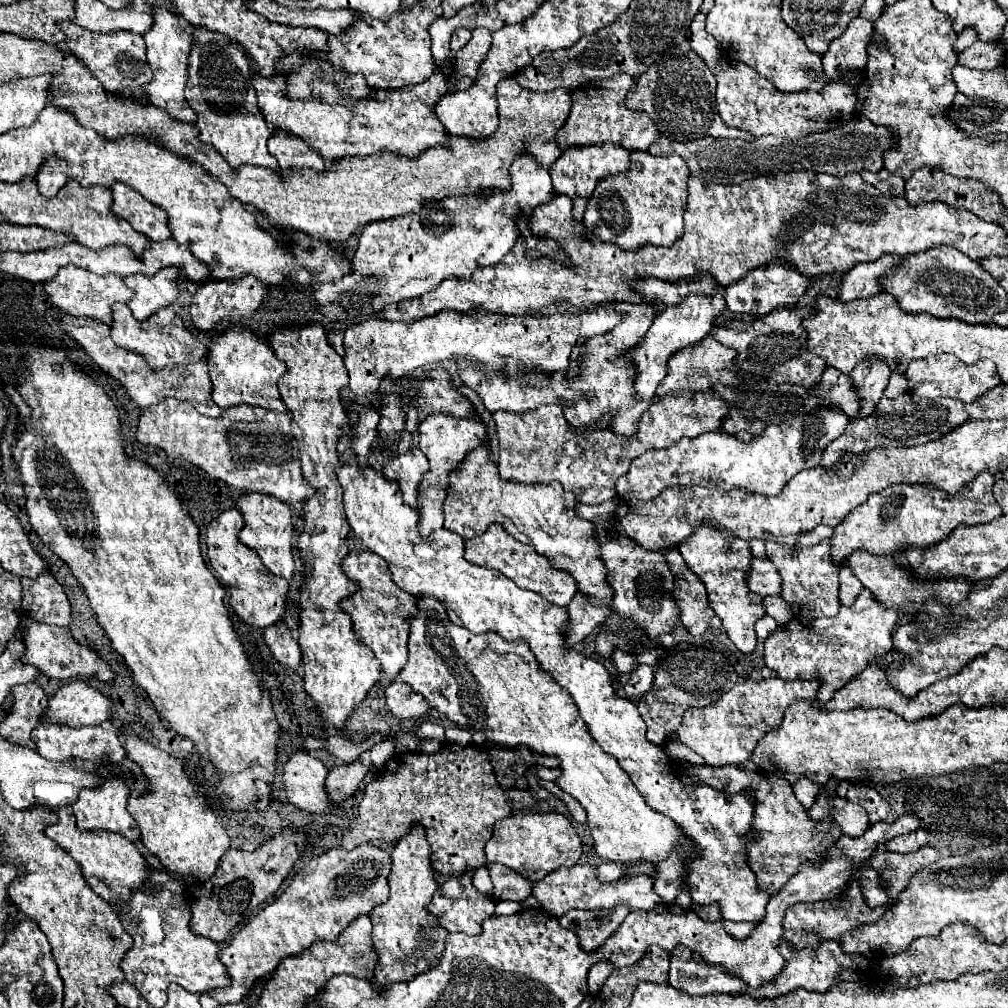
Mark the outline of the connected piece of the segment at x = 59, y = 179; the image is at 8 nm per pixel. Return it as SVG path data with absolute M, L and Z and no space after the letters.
M55 154L45 156L45 162L39 166L39 172L35 176L35 180L39 184L39 192L45 198L53 198L69 182L65 166L67 166L67 162L63 158L59 158Z

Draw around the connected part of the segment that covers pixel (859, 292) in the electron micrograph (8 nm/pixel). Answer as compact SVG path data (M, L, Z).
M881 256L881 260L875 260L873 264L857 264L853 270L849 270L843 276L843 282L837 292L837 300L849 302L855 298L869 298L879 292L877 288L877 276L885 272L885 268L893 268L893 264L899 264L901 256Z

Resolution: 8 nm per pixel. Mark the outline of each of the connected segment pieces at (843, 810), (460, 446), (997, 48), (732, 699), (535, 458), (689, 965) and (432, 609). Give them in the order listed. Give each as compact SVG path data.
M839 796L833 798L833 810L829 810L829 814L841 826L843 834L849 834L853 838L861 836L871 826L865 810L859 804L851 804Z
M431 414L421 426L419 426L419 448L423 454L427 454L429 460L429 476L421 482L421 500L419 500L419 532L423 536L431 534L433 530L443 528L443 502L449 488L449 474L459 468L459 464L467 458L467 454L479 446L485 446L491 442L489 436L489 424L485 424L479 416L475 418L453 418L445 414Z
M975 42L973 46L969 46L965 52L957 56L957 64L975 70L991 70L1001 66L1003 62L1005 62L1005 50L999 42L997 44Z
M745 678L745 682L735 684L717 702L703 708L689 708L683 716L681 728L677 730L677 738L685 746L695 750L699 756L703 756L705 762L711 766L747 762L757 742L769 730L775 730L781 724L789 704L799 698L813 702L817 690L819 690L819 680L783 682L781 678L769 678L769 680Z
M673 392L651 404L641 418L641 430L633 438L623 438L611 430L573 434L559 404L543 404L521 414L499 410L493 414L499 436L499 476L501 480L521 484L559 482L565 490L575 492L577 502L603 504L617 496L615 480L629 472L633 458L653 448L669 448L681 438L721 432L727 414L727 402L713 392Z
M677 948L677 956L671 960L669 970L669 984L677 990L687 992L689 996L703 996L703 994L733 994L747 990L745 982L735 980L733 976L721 972L719 968L699 964L691 958L687 948Z
M417 596L417 614L415 614L413 618L409 618L409 644L407 644L407 646L409 646L409 660L407 660L407 664L401 668L399 680L403 680L405 684L409 684L409 686L413 688L413 692L421 694L431 708L435 708L437 712L441 712L443 716L447 716L451 722L455 722L455 724L461 726L463 730L469 730L471 734L483 732L483 734L485 734L491 742L495 742L495 744L501 744L501 746L525 744L525 746L529 746L535 754L557 756L557 758L561 760L561 770L563 770L563 774L561 774L555 782L559 784L559 788L561 788L563 792L575 796L575 798L581 802L581 806L587 810L587 826L589 826L589 832L591 832L591 836L593 836L593 840L595 840L595 852L597 852L597 856L601 856L603 860L609 860L609 862L637 862L637 860L647 860L647 862L653 862L653 864L659 864L659 862L667 860L671 854L679 854L681 858L691 858L691 856L693 856L693 852L695 852L693 840L687 838L687 836L681 832L681 828L679 828L671 818L667 818L667 816L663 816L663 814L657 814L653 808L649 808L649 806L645 804L643 796L637 792L637 788L635 788L633 782L629 780L629 776L621 770L621 766L617 764L617 760L613 760L613 756L609 756L607 752L603 752L603 750L591 740L591 734L587 732L587 726L585 726L585 722L581 720L581 716L579 716L579 712L577 712L577 706L573 704L571 696L549 676L549 672L545 672L545 670L541 668L541 664L537 662L537 658L535 658L535 654L531 652L531 648L529 648L527 642L523 642L523 640L513 640L513 642L509 642L509 640L503 640L503 638L501 638L499 634L495 634L495 632L473 634L473 632L469 632L467 628L453 624L453 622L449 620L443 604L441 604L435 596Z

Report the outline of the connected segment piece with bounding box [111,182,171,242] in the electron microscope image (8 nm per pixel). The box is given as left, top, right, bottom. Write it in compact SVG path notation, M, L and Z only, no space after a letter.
M117 182L111 188L113 194L113 214L117 218L127 220L133 230L145 234L151 240L167 240L171 238L171 230L167 226L167 212L149 200L145 200L137 190Z

